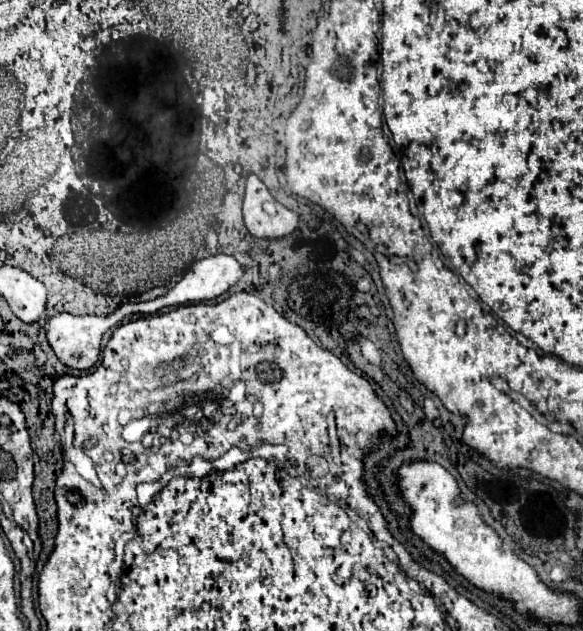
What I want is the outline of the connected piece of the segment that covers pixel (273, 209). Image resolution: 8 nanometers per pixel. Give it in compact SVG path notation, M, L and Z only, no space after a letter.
M248 173L246 177L242 209L248 231L260 239L284 237L298 227L298 215L278 203L254 173Z

